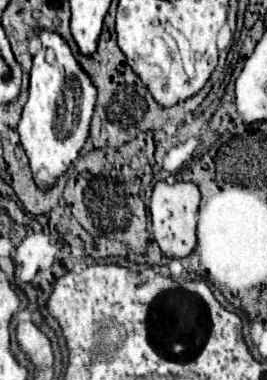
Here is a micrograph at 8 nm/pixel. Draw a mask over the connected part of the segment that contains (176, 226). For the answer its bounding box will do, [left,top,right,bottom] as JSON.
[150,180,200,258]

